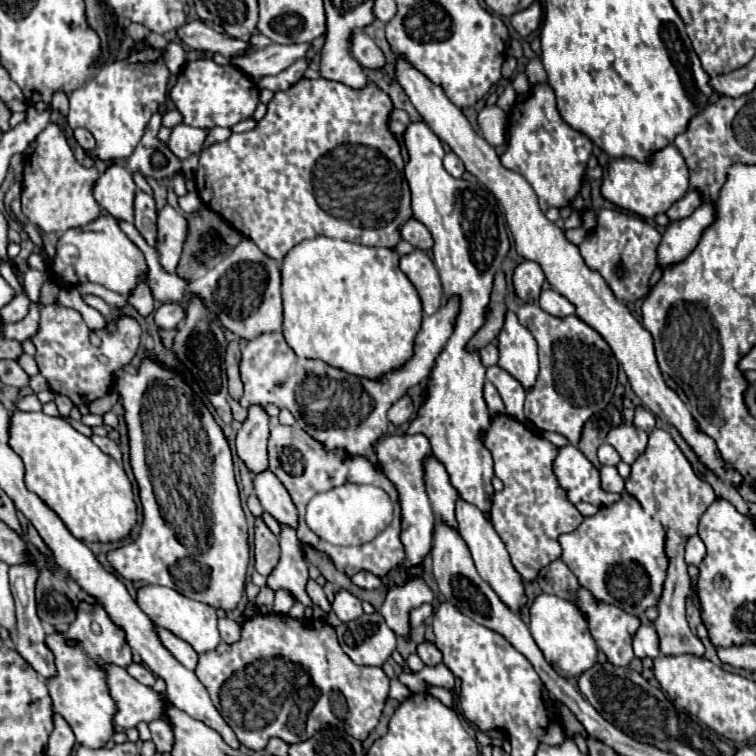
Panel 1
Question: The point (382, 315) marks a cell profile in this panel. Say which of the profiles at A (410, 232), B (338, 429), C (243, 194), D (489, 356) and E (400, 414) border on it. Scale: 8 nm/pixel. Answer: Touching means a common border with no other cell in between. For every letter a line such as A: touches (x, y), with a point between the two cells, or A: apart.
A: touches (408, 242)
B: touches (349, 372)
C: touches (344, 240)
D: apart
E: apart

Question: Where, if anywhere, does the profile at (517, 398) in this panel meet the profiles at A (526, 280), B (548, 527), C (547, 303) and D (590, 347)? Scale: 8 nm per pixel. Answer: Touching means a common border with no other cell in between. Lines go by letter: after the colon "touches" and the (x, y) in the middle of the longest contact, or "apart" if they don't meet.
A: apart
B: touches (514, 418)
C: apart
D: touches (523, 407)

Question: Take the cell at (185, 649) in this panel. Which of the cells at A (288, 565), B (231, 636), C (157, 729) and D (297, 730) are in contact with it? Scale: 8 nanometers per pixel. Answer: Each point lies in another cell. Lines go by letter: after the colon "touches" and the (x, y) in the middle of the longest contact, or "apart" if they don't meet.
A: apart
B: apart
C: apart
D: touches (197, 662)

